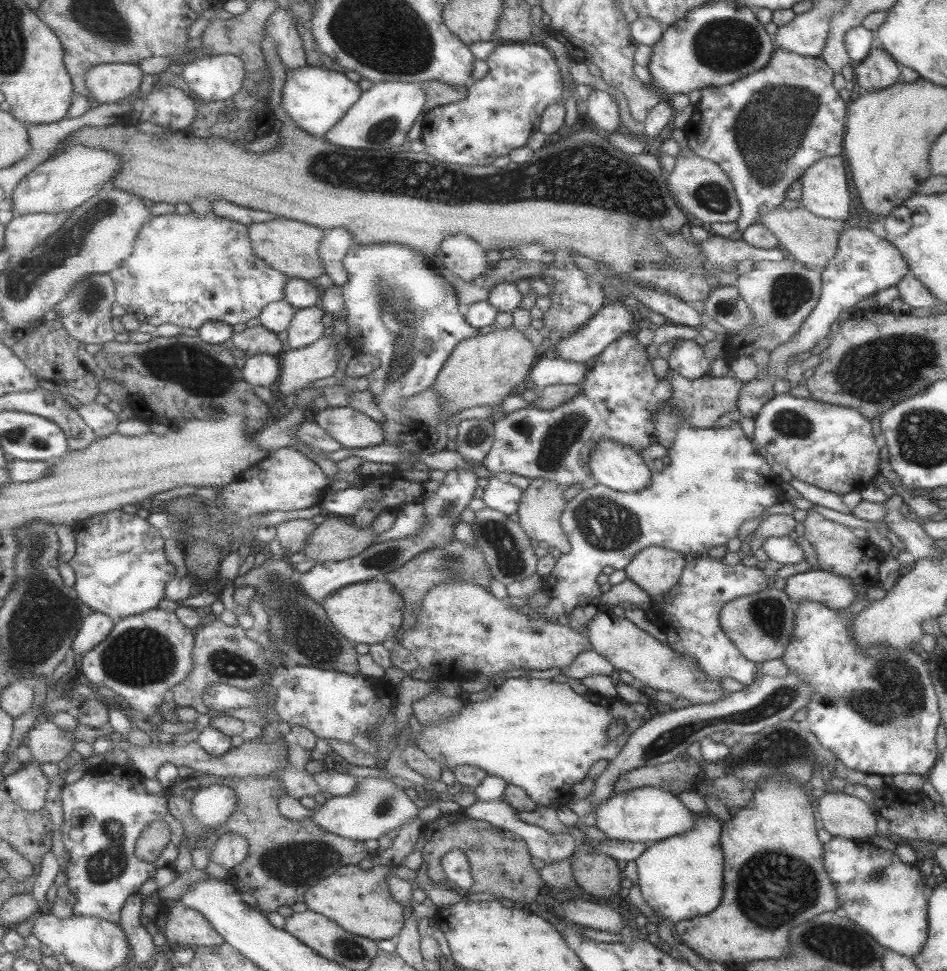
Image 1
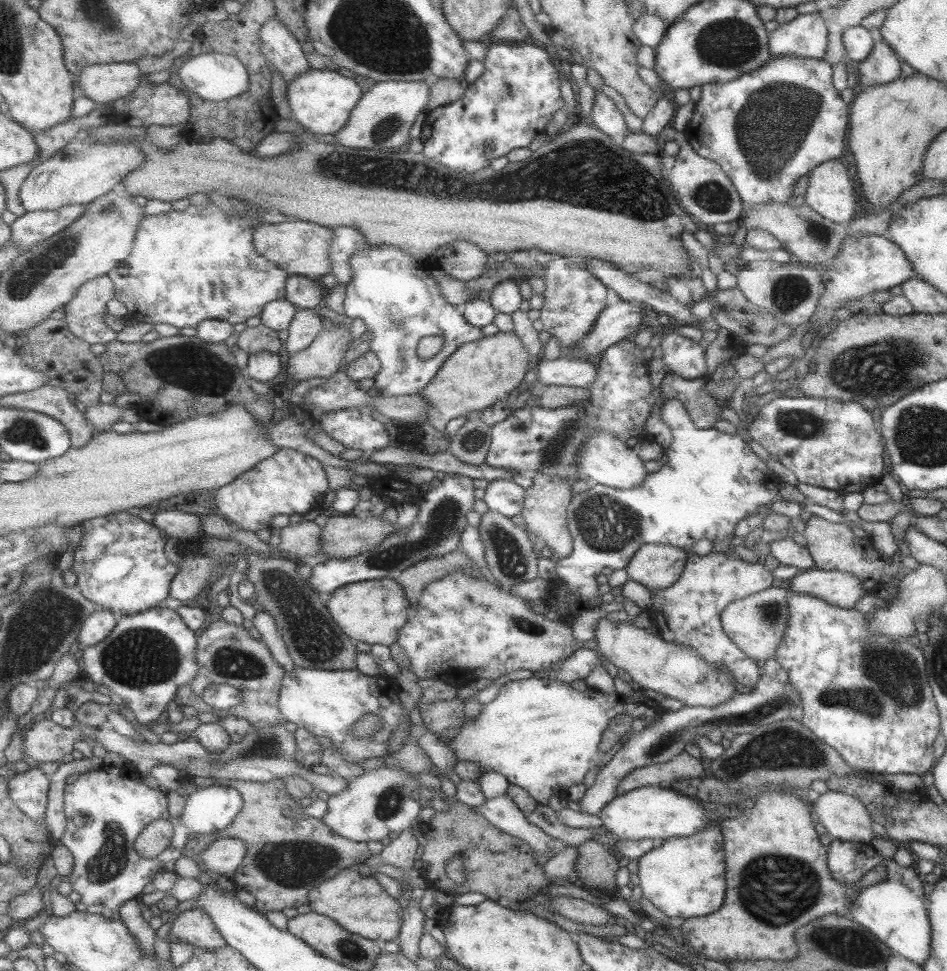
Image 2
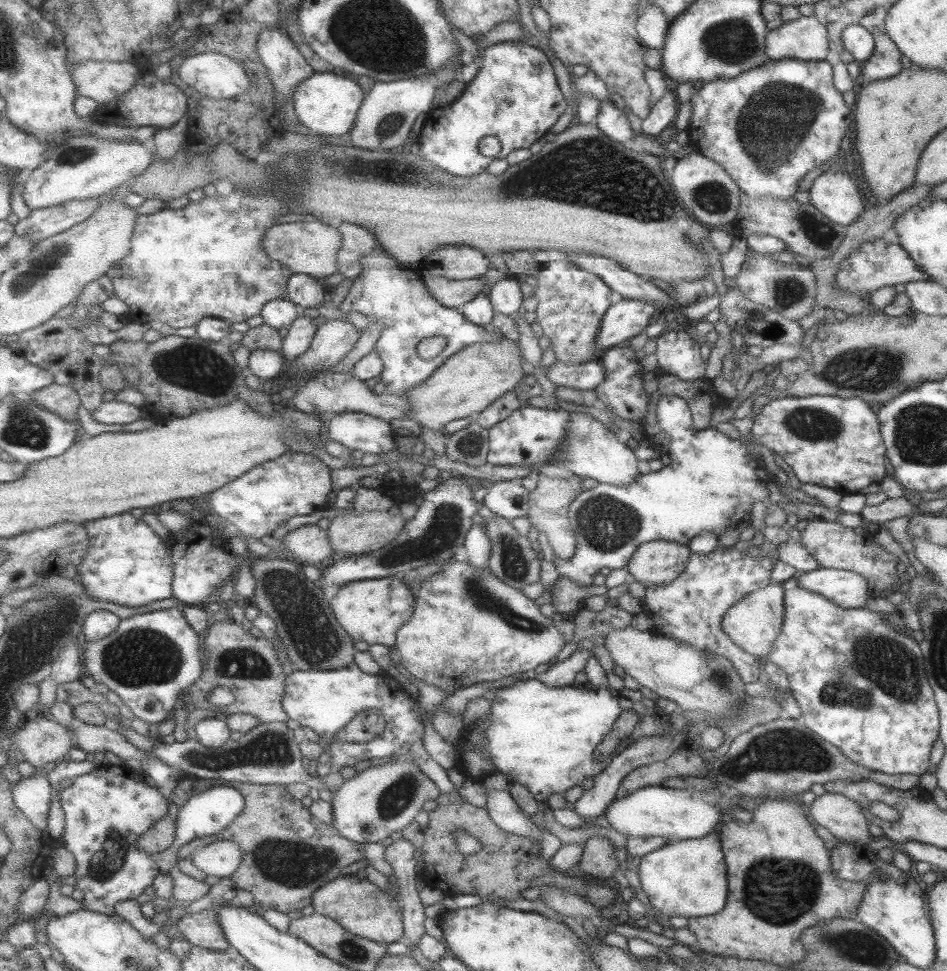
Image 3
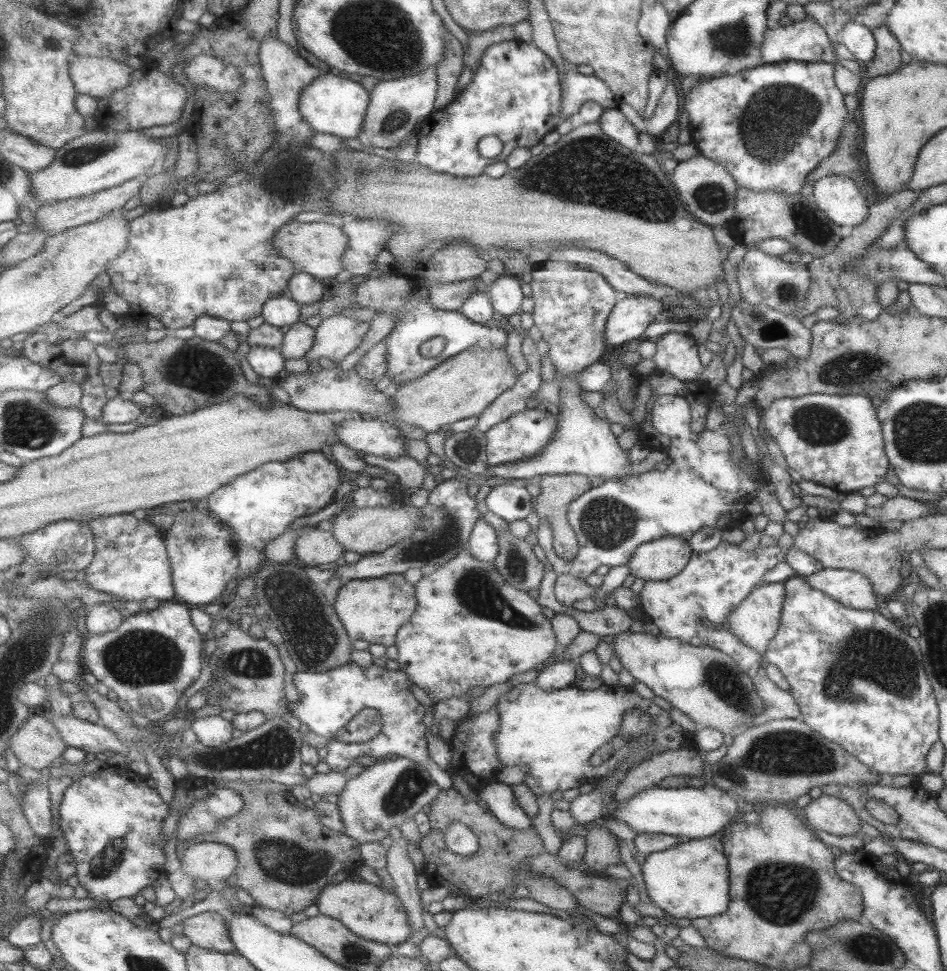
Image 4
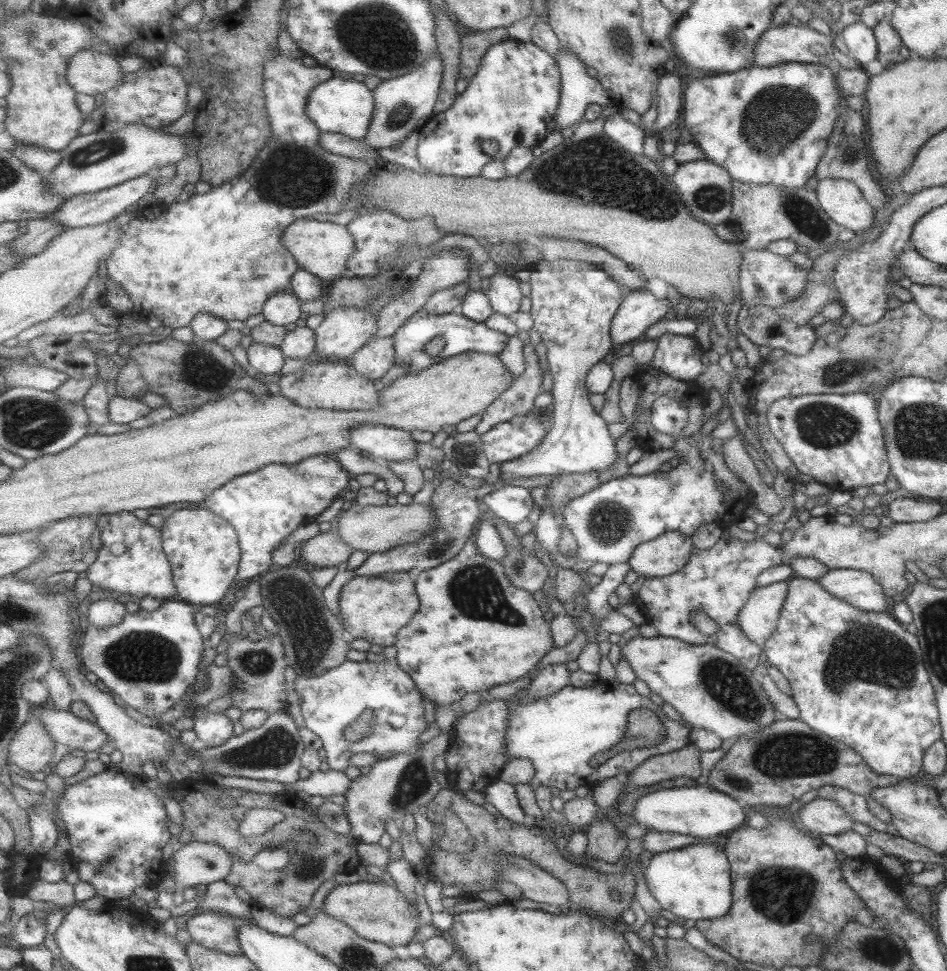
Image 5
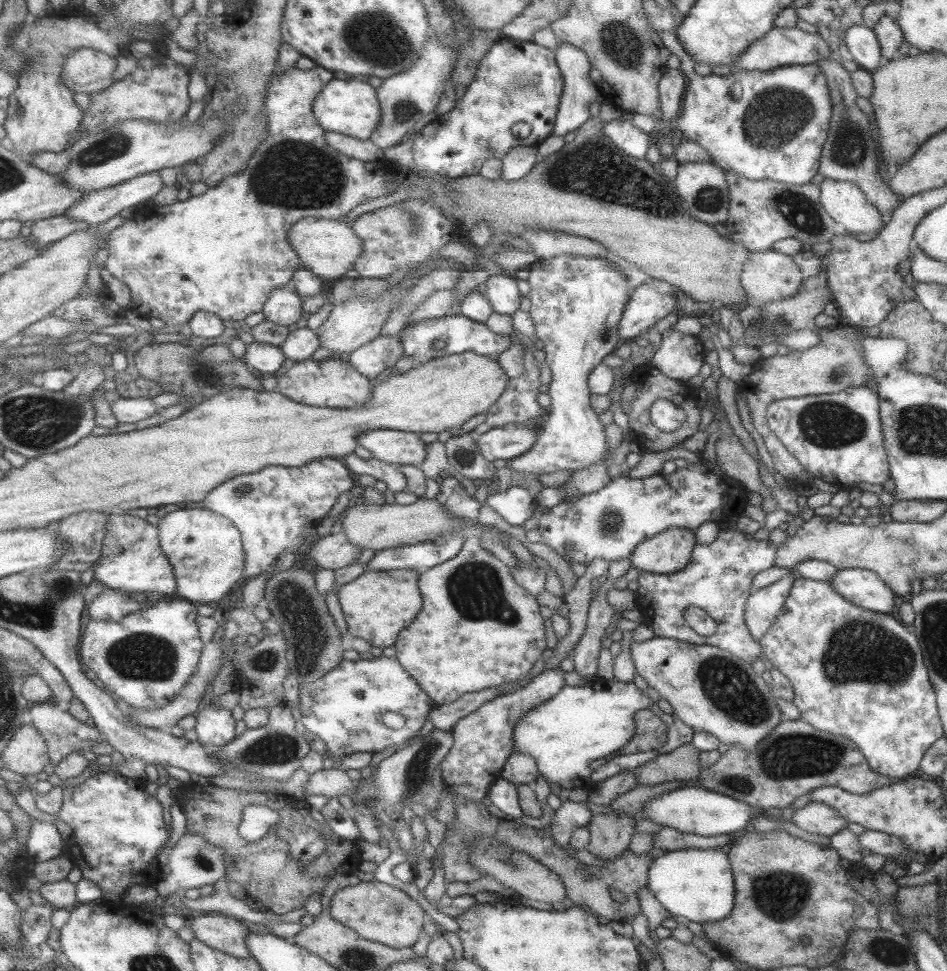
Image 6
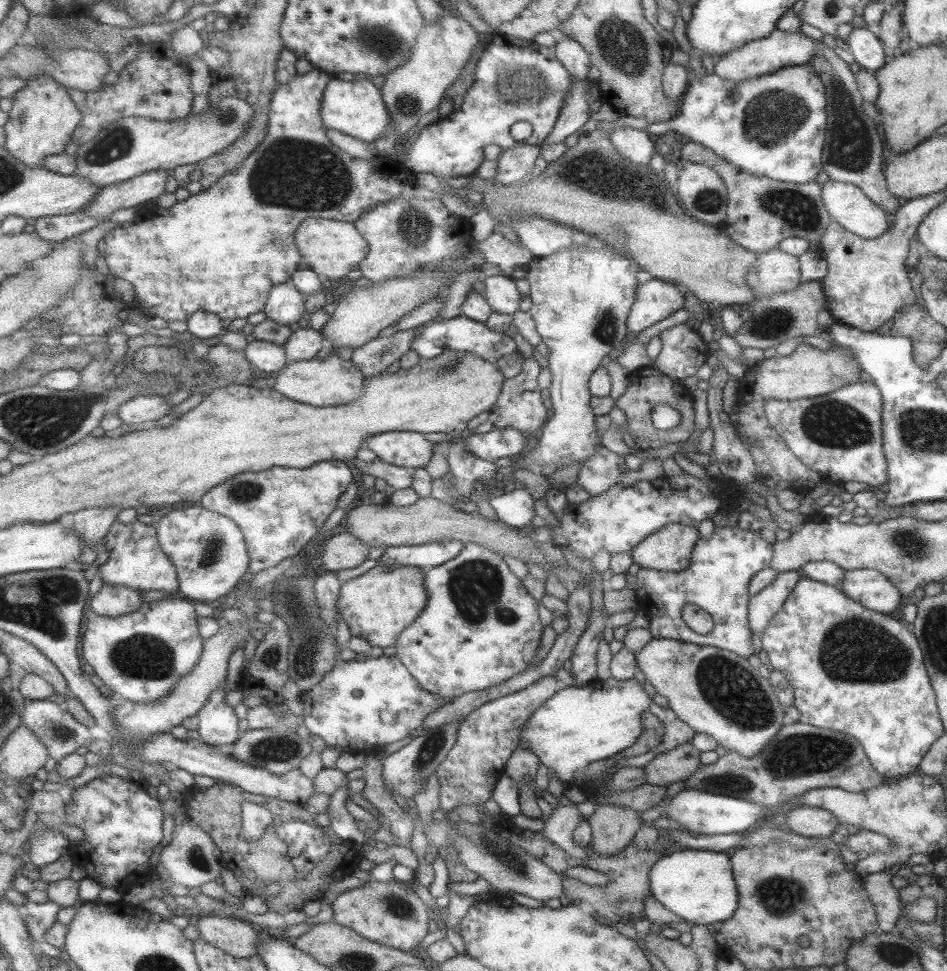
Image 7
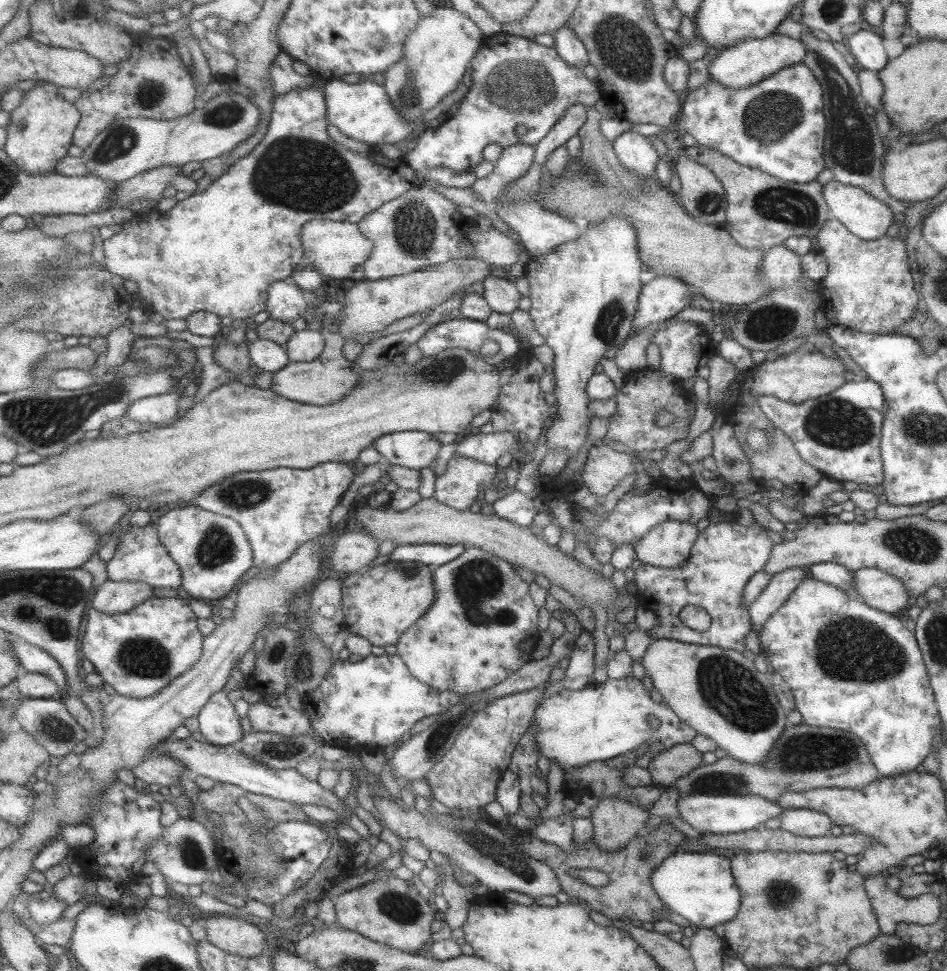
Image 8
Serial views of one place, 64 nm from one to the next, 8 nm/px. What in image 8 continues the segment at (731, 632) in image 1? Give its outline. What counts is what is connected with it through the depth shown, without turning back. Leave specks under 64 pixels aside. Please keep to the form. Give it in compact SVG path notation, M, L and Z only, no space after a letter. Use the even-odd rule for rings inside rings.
M787 568L773 575L767 587L749 604L747 609L750 618L750 628L758 632L765 621L777 609L781 608L791 592L808 576L805 568Z

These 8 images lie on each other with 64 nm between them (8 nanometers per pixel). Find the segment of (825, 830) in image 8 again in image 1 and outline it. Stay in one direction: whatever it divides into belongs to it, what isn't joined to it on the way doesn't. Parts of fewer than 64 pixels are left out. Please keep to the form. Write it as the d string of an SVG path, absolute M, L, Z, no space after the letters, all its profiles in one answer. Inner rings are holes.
M839 791L826 792L817 800L818 824L830 835L865 840L877 831L877 816L865 802Z

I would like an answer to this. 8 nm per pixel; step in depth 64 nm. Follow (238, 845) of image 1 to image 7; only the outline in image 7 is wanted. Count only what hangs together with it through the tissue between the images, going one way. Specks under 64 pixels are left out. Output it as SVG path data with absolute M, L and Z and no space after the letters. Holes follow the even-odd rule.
M190 821L175 826L173 839L163 848L161 860L167 866L167 870L173 874L173 880L177 880L177 884L185 884L188 889L199 888L211 880L217 880L225 867L222 862L222 850L214 838Z

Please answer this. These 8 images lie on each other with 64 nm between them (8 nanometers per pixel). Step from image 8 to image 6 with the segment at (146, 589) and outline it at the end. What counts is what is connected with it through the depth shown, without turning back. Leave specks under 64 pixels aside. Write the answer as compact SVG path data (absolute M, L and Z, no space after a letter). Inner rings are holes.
M105 588L89 605L88 612L93 620L121 622L128 614L143 609L141 602L135 602L125 591Z

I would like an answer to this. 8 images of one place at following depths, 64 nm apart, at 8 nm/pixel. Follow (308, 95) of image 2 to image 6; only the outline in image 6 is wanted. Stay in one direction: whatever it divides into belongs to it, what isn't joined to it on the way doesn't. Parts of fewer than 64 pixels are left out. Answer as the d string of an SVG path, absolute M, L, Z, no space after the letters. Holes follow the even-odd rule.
M335 78L327 84L326 88L323 88L323 91L319 92L318 96L319 98L315 100L315 117L329 132L340 132L359 140L367 140L383 122L383 108L379 101L378 90L367 82Z

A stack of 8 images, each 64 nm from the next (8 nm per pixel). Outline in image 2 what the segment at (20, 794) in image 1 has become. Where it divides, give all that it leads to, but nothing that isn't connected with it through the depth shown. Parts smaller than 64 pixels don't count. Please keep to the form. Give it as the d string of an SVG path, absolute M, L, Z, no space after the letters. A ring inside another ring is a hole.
M38 767L31 768L8 779L10 795L14 802L34 819L43 819L47 814L49 784L51 780Z

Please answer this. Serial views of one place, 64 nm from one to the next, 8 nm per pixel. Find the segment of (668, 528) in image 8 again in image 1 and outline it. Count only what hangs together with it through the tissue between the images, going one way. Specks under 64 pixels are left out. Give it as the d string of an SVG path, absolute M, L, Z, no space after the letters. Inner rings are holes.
M651 546L640 551L624 572L629 581L639 586L649 597L657 599L677 583L685 564L683 555Z

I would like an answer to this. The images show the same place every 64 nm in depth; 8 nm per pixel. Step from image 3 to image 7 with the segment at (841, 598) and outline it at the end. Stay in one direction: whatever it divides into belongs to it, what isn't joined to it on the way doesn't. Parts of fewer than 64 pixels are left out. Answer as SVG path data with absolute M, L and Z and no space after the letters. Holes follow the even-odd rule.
M859 568L845 571L842 579L840 592L867 610L889 615L902 599L899 591L879 572Z

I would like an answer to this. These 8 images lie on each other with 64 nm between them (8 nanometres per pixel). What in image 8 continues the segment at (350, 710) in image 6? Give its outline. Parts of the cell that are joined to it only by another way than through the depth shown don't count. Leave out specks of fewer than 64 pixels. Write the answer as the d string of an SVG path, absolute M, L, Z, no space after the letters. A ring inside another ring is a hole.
M397 652L391 656L391 654L384 653L381 656L369 656L365 657L360 662L348 662L345 660L339 659L335 661L334 666L331 668L331 671L326 676L326 679L319 685L319 688L316 688L314 691L311 691L307 695L303 696L304 707L308 713L308 716L311 719L312 727L315 731L318 732L318 735L324 739L324 742L329 745L334 746L343 746L345 750L351 750L351 748L359 748L360 750L364 750L367 747L371 746L391 746L391 744L395 744L398 740L401 740L401 736L405 734L405 732L411 732L412 728L420 721L426 718L426 716L431 715L439 715L441 713L445 713L448 709L455 706L456 704L460 704L462 702L462 698L464 696L459 694L458 692L453 692L452 690L436 690L432 688L429 684L423 684L423 681L419 680L414 676L413 673L410 672L410 669L407 667L403 658L397 654Z

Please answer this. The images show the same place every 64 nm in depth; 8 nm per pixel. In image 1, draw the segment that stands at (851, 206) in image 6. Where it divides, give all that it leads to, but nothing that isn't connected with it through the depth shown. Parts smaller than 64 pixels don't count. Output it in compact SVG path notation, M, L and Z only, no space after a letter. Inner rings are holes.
M840 155L816 160L805 169L803 176L798 180L801 183L799 207L806 208L815 216L845 221L849 214L849 190L845 181L845 166Z

